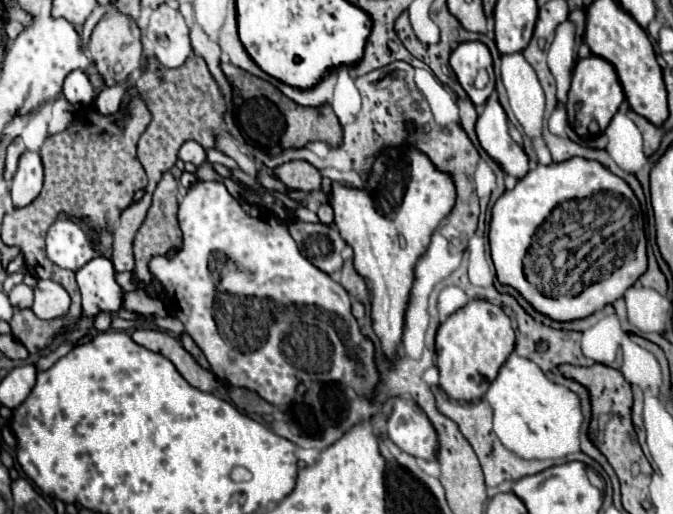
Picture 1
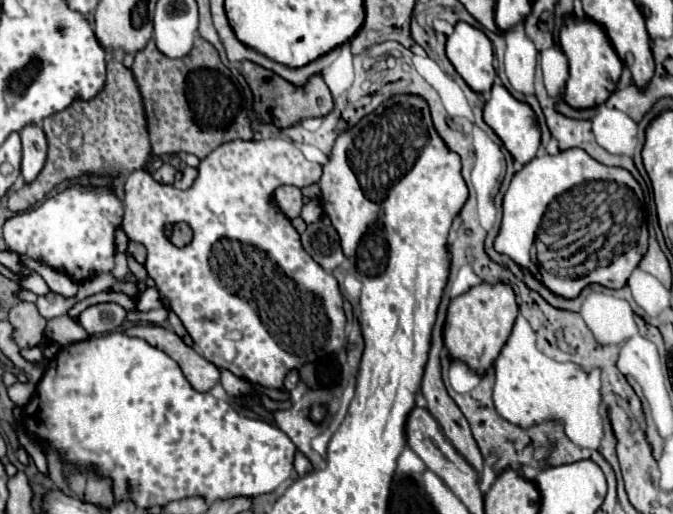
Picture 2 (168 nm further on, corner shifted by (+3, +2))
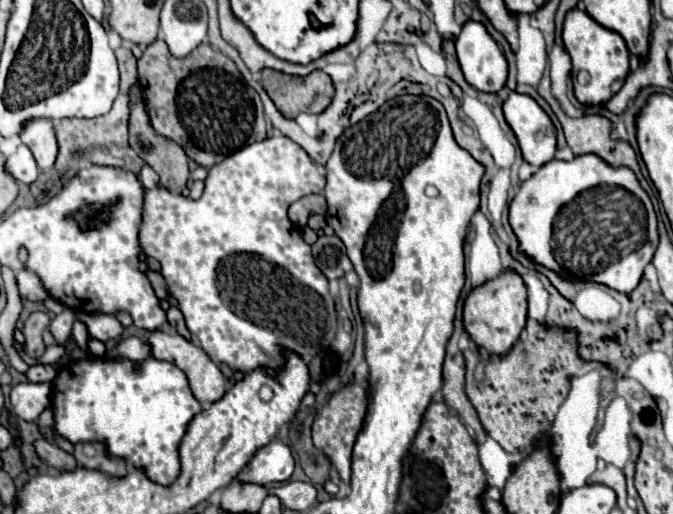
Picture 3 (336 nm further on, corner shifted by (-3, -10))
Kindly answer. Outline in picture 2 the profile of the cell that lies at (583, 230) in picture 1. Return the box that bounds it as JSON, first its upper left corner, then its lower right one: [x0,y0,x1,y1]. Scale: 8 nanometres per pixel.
[493,148,647,300]

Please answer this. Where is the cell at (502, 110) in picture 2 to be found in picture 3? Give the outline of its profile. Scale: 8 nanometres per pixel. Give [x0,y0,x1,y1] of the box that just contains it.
[503,92,557,166]

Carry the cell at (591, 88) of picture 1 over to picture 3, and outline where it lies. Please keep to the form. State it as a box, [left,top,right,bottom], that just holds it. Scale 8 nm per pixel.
[563,8,629,104]

